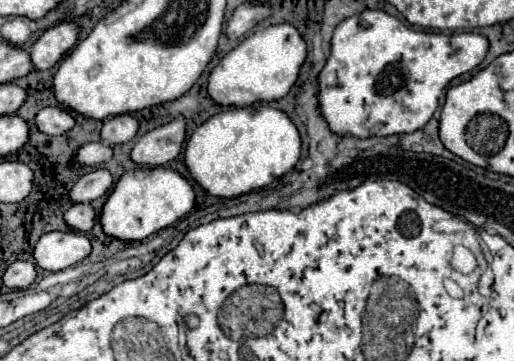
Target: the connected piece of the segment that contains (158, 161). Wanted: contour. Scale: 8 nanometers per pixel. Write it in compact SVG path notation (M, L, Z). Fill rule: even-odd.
M178 116L176 120L140 136L130 156L136 164L142 166L164 166L182 152L184 140L186 140L186 120L184 116Z

